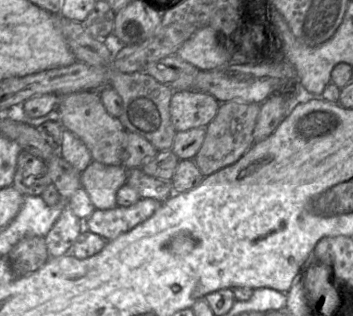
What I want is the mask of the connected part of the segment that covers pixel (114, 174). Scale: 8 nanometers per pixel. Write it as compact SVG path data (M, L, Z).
M91 161L81 172L81 184L95 209L108 210L117 206L116 195L127 182L127 169L121 165L106 165Z

